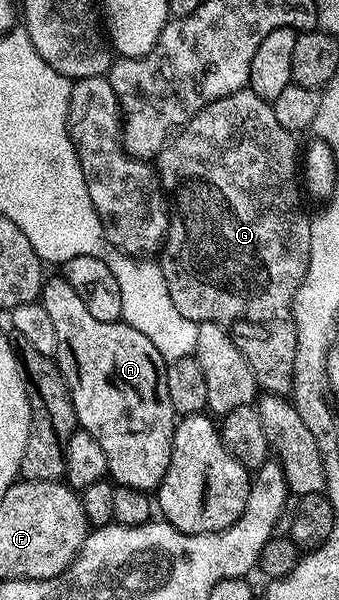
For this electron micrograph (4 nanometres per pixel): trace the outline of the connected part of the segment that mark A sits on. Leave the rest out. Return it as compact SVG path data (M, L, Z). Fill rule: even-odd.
M47 277L42 284L40 301L48 316L52 316L52 325L56 328L56 361L70 390L78 426L96 436L96 444L100 444L104 460L108 460L109 477L120 486L157 491L164 472L168 472L176 425L172 400L168 400L166 358L156 352L152 340L148 340L144 332L136 332L136 328L127 322L96 320L64 277Z

